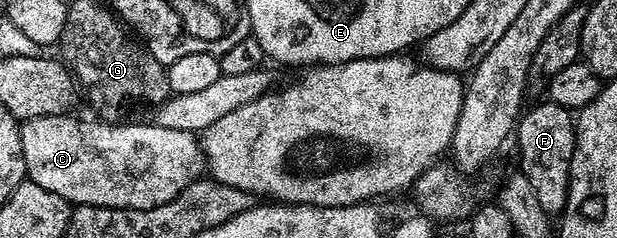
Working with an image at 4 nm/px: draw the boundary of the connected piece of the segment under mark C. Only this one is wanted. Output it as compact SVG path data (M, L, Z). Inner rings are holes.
M67 112L27 118L21 123L18 136L22 145L20 157L26 165L26 178L40 184L40 188L48 188L48 192L56 192L56 196L74 206L146 210L167 202L175 188L187 186L199 177L200 142L189 130L168 128L149 121L109 126L106 122L89 122L86 118L73 118L72 115Z

